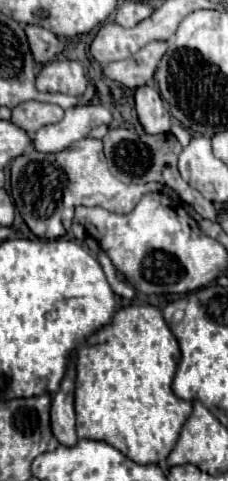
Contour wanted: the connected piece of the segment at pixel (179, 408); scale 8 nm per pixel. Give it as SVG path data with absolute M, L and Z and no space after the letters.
M129 305L115 313L111 325L91 335L83 347L77 349L77 381L75 381L75 411L77 411L77 437L105 441L127 453L139 465L163 463L171 453L177 435L189 417L193 405L175 397L171 381L179 361L179 345L171 335L163 315L151 305Z

